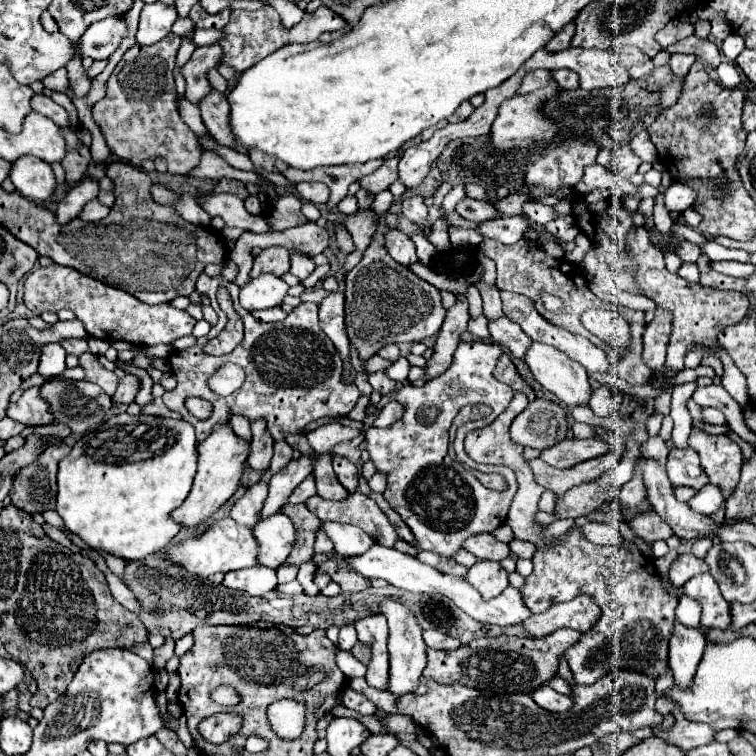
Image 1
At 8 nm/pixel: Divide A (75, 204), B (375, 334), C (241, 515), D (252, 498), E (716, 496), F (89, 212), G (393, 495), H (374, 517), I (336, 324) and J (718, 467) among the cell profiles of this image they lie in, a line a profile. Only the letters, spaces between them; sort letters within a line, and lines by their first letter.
A
B
C D
E
F
G
H
I
J

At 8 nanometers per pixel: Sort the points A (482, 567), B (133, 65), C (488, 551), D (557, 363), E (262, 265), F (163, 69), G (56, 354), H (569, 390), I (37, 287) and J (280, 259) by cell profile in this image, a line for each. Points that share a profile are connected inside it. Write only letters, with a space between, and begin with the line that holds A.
A
B F
C
D H
E J
G
I

